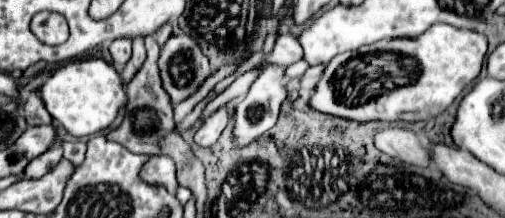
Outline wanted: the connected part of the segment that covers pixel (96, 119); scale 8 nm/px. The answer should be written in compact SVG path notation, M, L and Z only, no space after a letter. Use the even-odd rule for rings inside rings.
M86 58L68 62L58 68L50 76L50 80L40 88L40 92L50 116L58 124L62 124L72 136L82 138L108 128L116 120L120 108L126 106L124 86L126 84L122 82L120 74L104 58Z

